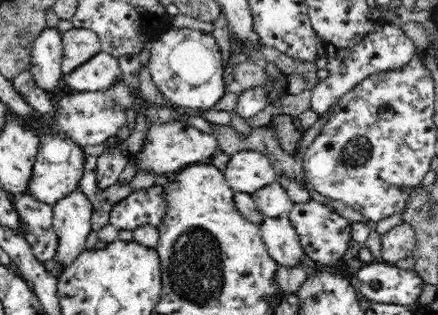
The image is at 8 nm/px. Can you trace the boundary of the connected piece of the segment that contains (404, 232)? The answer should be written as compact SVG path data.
M405 221L381 235L381 252L385 263L394 264L412 256L415 248L415 233L413 227Z

